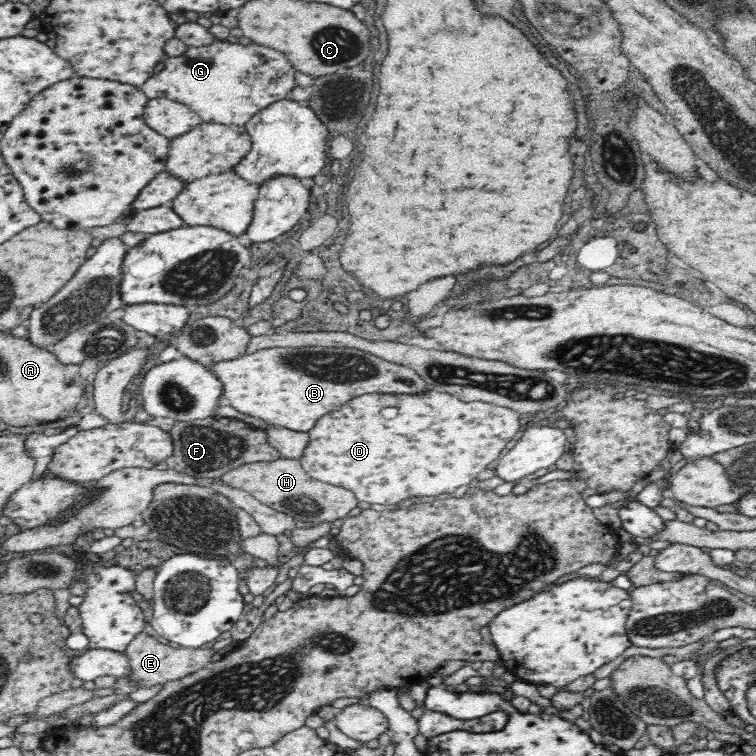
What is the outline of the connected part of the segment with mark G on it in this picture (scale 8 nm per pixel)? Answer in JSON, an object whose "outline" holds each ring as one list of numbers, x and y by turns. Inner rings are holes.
{"outline":[[216,40,202,48,188,47,182,56,167,57,164,70,150,76,140,91,148,99,166,97,196,111,202,122,245,125,259,110,286,99,294,86,294,71,288,57,259,44,243,46]]}

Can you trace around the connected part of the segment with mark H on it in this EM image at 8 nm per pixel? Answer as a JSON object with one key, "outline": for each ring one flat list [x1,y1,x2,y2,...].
{"outline":[[280,458,272,462,255,462,235,468,224,476,221,482,249,492,266,506,287,514,290,518,310,524,324,524,345,519,360,503,356,495,340,488,313,479,301,465,299,459]]}

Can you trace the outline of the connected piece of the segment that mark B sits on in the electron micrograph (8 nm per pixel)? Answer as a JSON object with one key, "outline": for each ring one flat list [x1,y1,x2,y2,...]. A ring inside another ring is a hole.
{"outline":[[324,345,264,348,234,360,206,364,222,383,221,398,236,412,274,427,308,432,318,418,352,397,368,393,422,392,428,389,419,371,364,354,356,348]]}

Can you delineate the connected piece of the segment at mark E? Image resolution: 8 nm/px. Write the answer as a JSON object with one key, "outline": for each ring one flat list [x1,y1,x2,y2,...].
{"outline":[[142,629,125,648,129,660,129,673,115,677,113,684,114,694,129,695,140,688,152,688,174,680,180,680,188,676,210,662,213,655,212,649,189,649,186,647,174,646,173,644,160,643,154,636]]}

